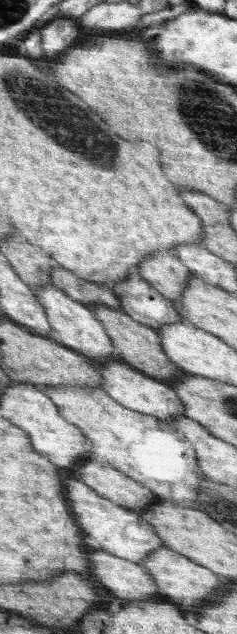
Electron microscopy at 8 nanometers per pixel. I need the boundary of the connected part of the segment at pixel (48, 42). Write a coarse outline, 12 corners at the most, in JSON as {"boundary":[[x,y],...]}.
{"boundary":[[56,18],[40,30],[48,62],[64,56],[80,38],[79,25]]}

